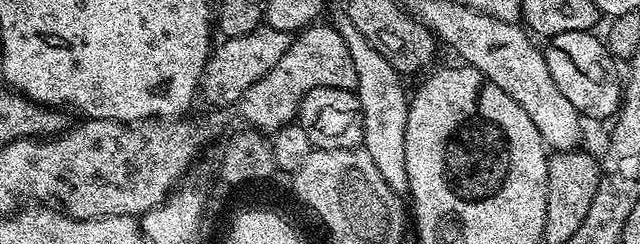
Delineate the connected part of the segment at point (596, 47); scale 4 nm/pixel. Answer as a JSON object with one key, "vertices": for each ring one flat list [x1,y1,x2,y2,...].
{"vertices":[[568,32,567,34,559,34,558,36,548,37,547,43,544,45,543,51,545,61,547,62,547,70,551,70,551,78,555,82,555,86,559,86,559,90,563,94,563,98,567,98,567,102,571,102,571,106,575,106,575,110,585,118,590,116,593,120,605,120,616,117,623,99,623,80,617,77,618,65,612,56,609,55,609,49,605,47,605,41,600,35,588,32]]}

